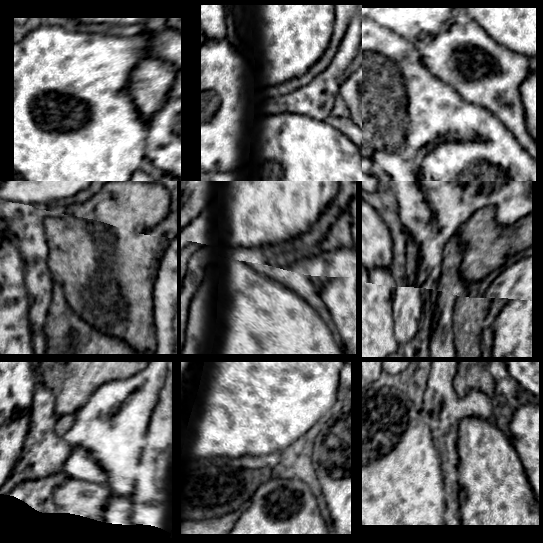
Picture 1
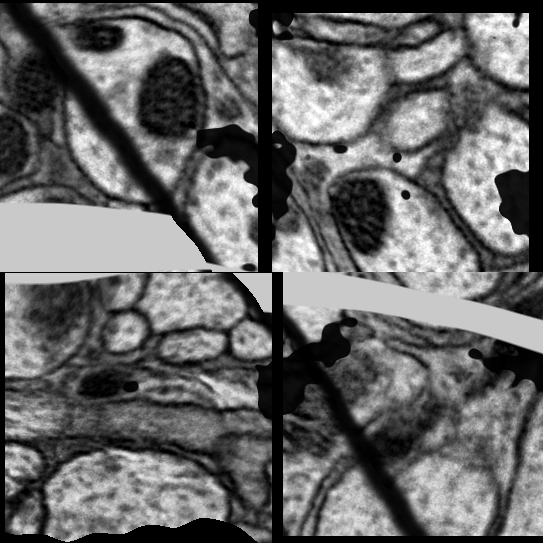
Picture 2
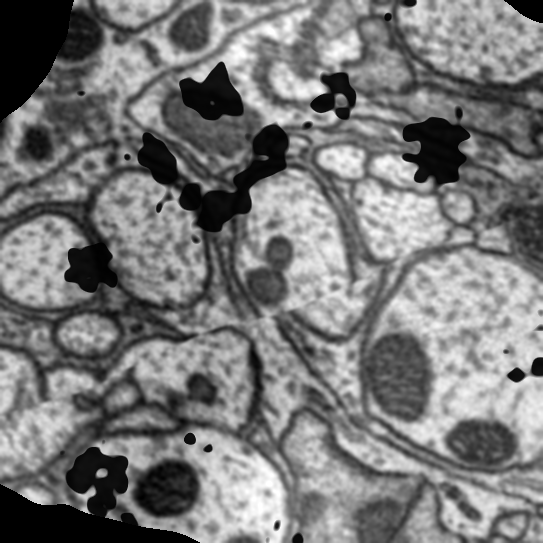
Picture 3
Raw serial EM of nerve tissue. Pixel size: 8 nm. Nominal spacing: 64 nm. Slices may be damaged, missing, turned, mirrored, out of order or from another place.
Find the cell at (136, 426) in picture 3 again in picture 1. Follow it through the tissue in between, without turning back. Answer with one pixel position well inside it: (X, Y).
(154, 81)

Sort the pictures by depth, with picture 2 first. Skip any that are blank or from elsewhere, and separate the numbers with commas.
2, 1, 3

